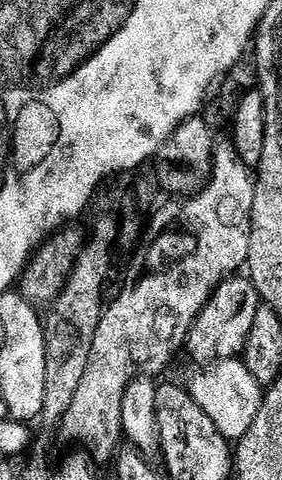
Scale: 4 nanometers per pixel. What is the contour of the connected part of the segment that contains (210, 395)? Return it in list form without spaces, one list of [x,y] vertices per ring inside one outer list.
[[[222,359],[214,364],[218,365],[195,375],[194,382],[188,385],[188,390],[200,407],[218,424],[219,431],[227,440],[237,443],[241,437],[248,435],[252,423],[256,423],[256,417],[262,410],[264,385],[254,378],[245,360]]]

